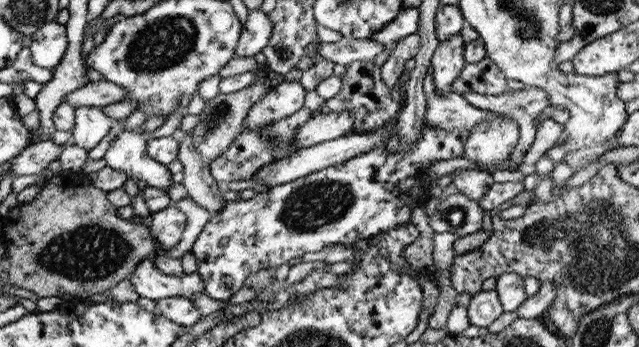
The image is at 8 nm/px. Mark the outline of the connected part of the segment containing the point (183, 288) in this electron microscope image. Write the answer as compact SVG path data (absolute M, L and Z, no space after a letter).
M151 257L142 259L128 280L139 297L153 301L166 297L186 297L191 300L191 297L203 291L204 287L198 272L183 273L179 276L164 275L155 268Z

